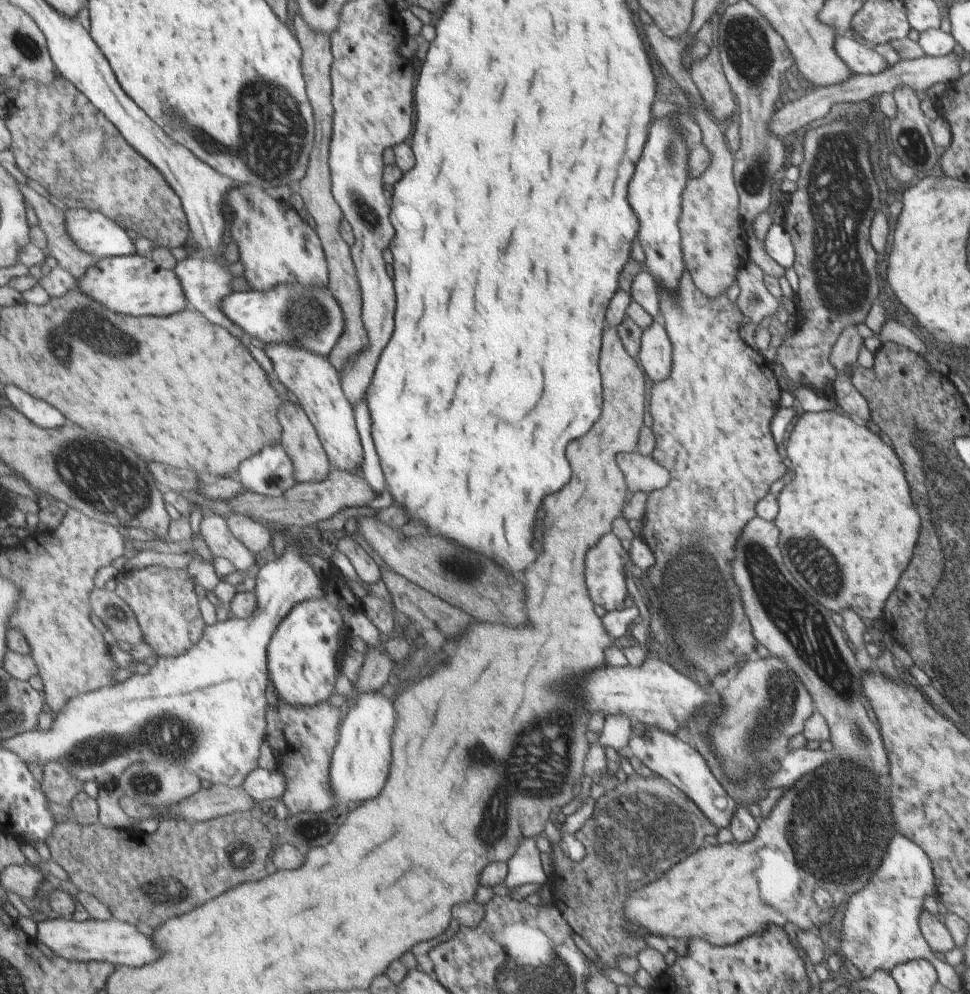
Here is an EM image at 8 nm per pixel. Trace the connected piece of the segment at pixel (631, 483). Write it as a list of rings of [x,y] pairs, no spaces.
[[[619,454],[619,466],[623,466],[623,474],[627,474],[627,490],[632,494],[655,492],[670,481],[669,471],[651,456]]]

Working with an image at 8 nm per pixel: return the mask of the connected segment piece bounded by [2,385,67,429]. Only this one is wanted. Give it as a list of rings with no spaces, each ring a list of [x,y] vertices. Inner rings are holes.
[[[6,385],[2,391],[2,397],[7,403],[13,404],[21,414],[30,418],[34,423],[38,423],[40,427],[61,428],[67,422],[67,418],[59,412],[58,408],[25,394],[21,388],[17,388],[15,385]]]

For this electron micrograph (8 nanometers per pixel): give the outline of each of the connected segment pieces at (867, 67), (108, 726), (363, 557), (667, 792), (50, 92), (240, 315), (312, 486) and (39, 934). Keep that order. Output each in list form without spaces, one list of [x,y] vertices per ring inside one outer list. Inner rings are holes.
[[[845,35],[834,36],[834,50],[837,56],[856,75],[874,75],[885,70],[883,58],[873,49],[859,44],[853,37]]]
[[[293,539],[290,546],[285,546],[284,553],[280,559],[272,557],[267,561],[255,577],[256,597],[258,600],[258,607],[256,611],[248,619],[226,619],[225,621],[216,621],[216,623],[207,626],[206,633],[203,638],[188,651],[179,655],[178,657],[161,657],[150,662],[150,668],[145,674],[135,673],[122,682],[115,683],[114,685],[97,689],[96,691],[89,691],[73,697],[53,718],[52,725],[48,730],[25,731],[21,734],[15,735],[13,738],[1,742],[2,746],[7,750],[13,751],[15,754],[22,758],[27,766],[40,766],[45,769],[50,761],[59,761],[64,765],[72,774],[83,782],[96,782],[100,785],[111,784],[119,782],[129,766],[137,763],[154,762],[163,760],[163,762],[177,764],[179,767],[187,769],[189,772],[194,772],[203,782],[210,782],[213,785],[225,785],[230,787],[243,787],[246,778],[250,776],[254,770],[259,768],[259,758],[261,758],[261,746],[267,740],[267,708],[269,708],[269,700],[267,700],[267,688],[269,688],[269,674],[268,674],[268,657],[271,639],[274,637],[275,632],[283,620],[291,614],[298,604],[310,601],[313,599],[323,599],[326,594],[325,582],[321,582],[315,574],[315,570],[311,568],[311,564],[307,560],[303,560],[303,555],[306,554],[302,551],[302,542]]]
[[[349,536],[341,538],[337,542],[337,548],[347,556],[355,574],[365,584],[373,584],[380,578],[377,564],[353,538]]]
[[[634,774],[631,778],[627,776],[626,780],[613,788],[612,791],[604,792],[602,786],[591,783],[590,784],[590,798],[592,798],[594,803],[594,808],[592,812],[592,816],[589,820],[583,825],[583,827],[577,831],[579,833],[578,838],[585,843],[586,847],[586,855],[579,862],[575,862],[572,860],[567,860],[565,856],[563,856],[562,848],[555,848],[555,852],[553,852],[553,856],[555,856],[555,868],[557,871],[557,877],[553,877],[553,882],[555,888],[553,889],[553,905],[555,905],[564,916],[564,919],[568,922],[568,925],[572,928],[572,931],[583,938],[583,940],[597,953],[599,957],[599,963],[592,963],[593,973],[603,975],[602,968],[603,966],[607,966],[610,968],[615,967],[615,956],[619,955],[627,955],[627,956],[636,956],[636,954],[644,949],[645,944],[639,940],[631,939],[631,934],[628,934],[623,930],[623,922],[626,921],[624,918],[624,910],[626,906],[627,900],[629,900],[629,896],[634,890],[641,889],[642,886],[650,885],[651,882],[658,881],[664,874],[667,874],[668,870],[671,870],[672,866],[677,866],[678,862],[683,862],[684,858],[690,856],[690,854],[695,854],[696,850],[701,850],[703,847],[706,847],[707,844],[707,836],[716,836],[718,833],[718,828],[713,826],[709,819],[699,810],[699,806],[695,805],[694,802],[691,802],[690,799],[687,799],[686,796],[682,793],[682,790],[679,790],[676,786],[673,786],[670,782],[667,782],[667,779],[658,777],[654,774],[653,777],[642,777],[637,774]]]
[[[59,76],[50,85],[23,80],[18,90],[6,125],[13,134],[11,151],[16,156],[17,166],[25,175],[48,189],[67,207],[87,207],[87,210],[103,212],[125,230],[130,228],[139,236],[152,240],[155,248],[173,250],[184,246],[192,232],[182,199],[161,172],[127,142],[118,127],[78,86]]]
[[[284,283],[270,291],[239,292],[235,291],[222,302],[223,314],[241,327],[246,336],[255,336],[267,343],[291,343],[299,345],[313,352],[330,356],[338,340],[346,329],[346,318],[341,303],[334,297],[334,294],[322,287],[304,287],[303,285],[289,285]]]
[[[333,466],[329,476],[321,482],[297,483],[294,487],[286,490],[283,496],[266,497],[244,491],[235,495],[232,499],[226,501],[215,501],[215,514],[217,514],[217,505],[221,502],[232,509],[231,514],[248,516],[259,522],[271,522],[271,524],[281,524],[281,526],[300,526],[307,528],[313,526],[321,520],[333,518],[337,512],[343,508],[353,508],[353,506],[362,506],[367,500],[375,498],[375,494],[361,476],[353,476],[349,471],[341,467]]]
[[[52,915],[48,919],[36,922],[35,940],[47,946],[55,955],[68,961],[88,963],[99,961],[123,966],[145,966],[159,958],[157,943],[150,936],[143,934],[134,924],[111,919],[96,921],[87,919],[78,922],[73,918]]]

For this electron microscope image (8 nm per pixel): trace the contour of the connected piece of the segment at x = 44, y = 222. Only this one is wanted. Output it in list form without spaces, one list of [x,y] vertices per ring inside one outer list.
[[[18,183],[18,185],[27,202],[32,202],[30,208],[35,212],[47,236],[47,247],[51,255],[57,260],[59,266],[76,276],[77,280],[80,279],[93,263],[96,264],[98,258],[82,251],[69,236],[66,218],[61,209],[34,192],[33,188],[26,183]]]

